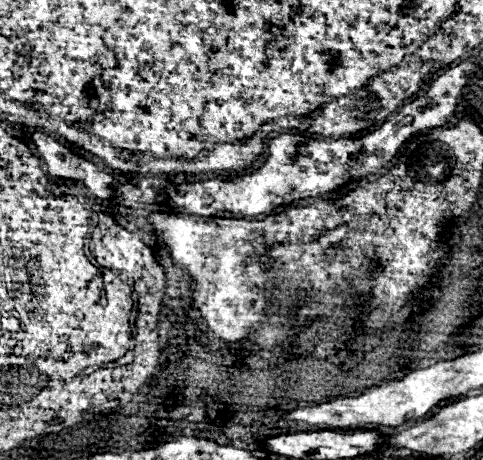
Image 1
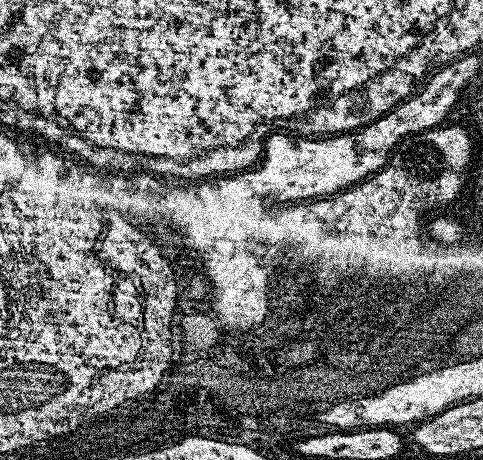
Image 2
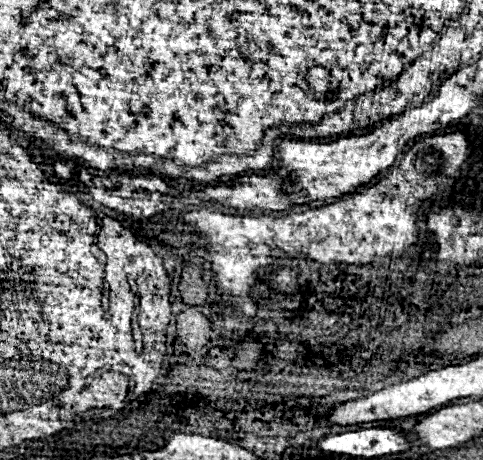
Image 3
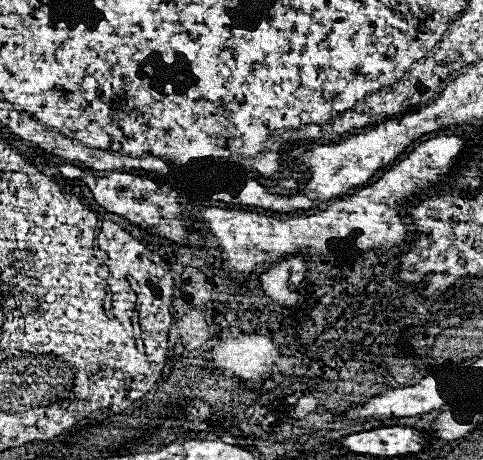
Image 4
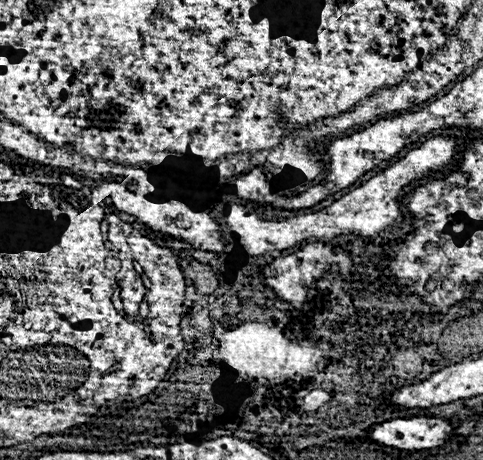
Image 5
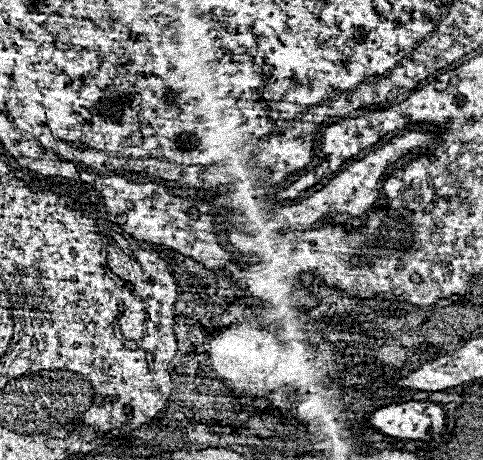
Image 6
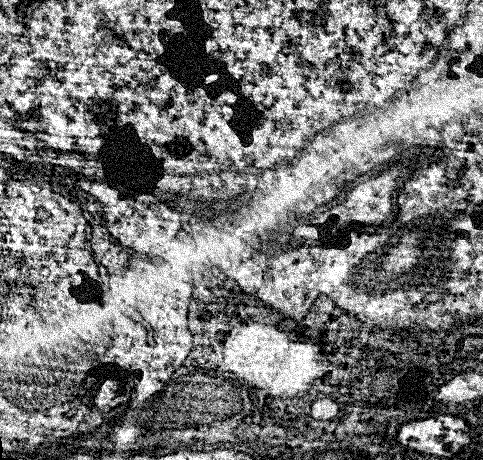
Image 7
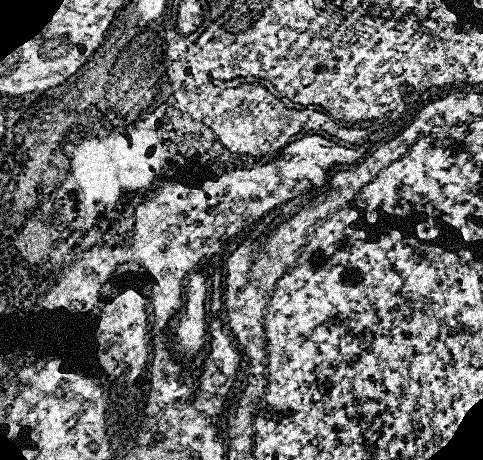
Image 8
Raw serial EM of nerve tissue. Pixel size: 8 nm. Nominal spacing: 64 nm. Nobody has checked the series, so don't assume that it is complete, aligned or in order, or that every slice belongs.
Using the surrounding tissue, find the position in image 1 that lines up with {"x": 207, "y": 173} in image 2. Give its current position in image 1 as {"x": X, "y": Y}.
{"x": 215, "y": 174}

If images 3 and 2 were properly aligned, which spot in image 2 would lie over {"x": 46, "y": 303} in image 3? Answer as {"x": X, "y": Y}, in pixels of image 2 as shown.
{"x": 54, "y": 305}

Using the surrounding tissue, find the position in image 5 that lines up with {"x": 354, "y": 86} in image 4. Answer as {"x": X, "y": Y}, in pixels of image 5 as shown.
{"x": 362, "y": 79}

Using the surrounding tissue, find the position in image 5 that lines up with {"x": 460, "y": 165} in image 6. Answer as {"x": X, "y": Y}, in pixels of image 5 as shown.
{"x": 476, "y": 178}

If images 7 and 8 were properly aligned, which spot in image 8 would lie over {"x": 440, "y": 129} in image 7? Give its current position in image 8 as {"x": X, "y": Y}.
{"x": 200, "y": 438}

